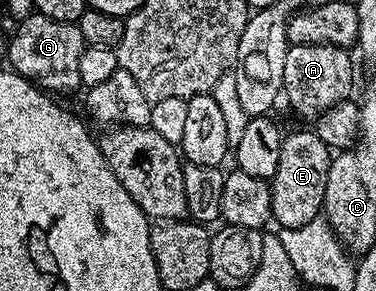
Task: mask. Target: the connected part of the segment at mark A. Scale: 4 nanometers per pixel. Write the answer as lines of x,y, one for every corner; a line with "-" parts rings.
331,44
288,46
285,73
282,75
283,93
297,114
311,121
317,119
325,109
331,109
336,103
352,96
355,73
351,56
348,50

